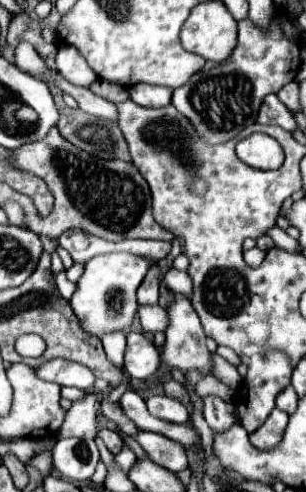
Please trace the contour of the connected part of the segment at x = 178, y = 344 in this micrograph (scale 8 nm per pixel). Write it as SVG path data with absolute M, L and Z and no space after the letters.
M173 293L173 303L167 307L167 315L169 315L169 327L165 331L167 341L163 347L163 365L159 369L159 377L163 377L171 367L181 369L183 373L189 369L211 373L211 353L205 347L205 333L201 321L197 319L197 313L193 311L191 301L181 293Z

